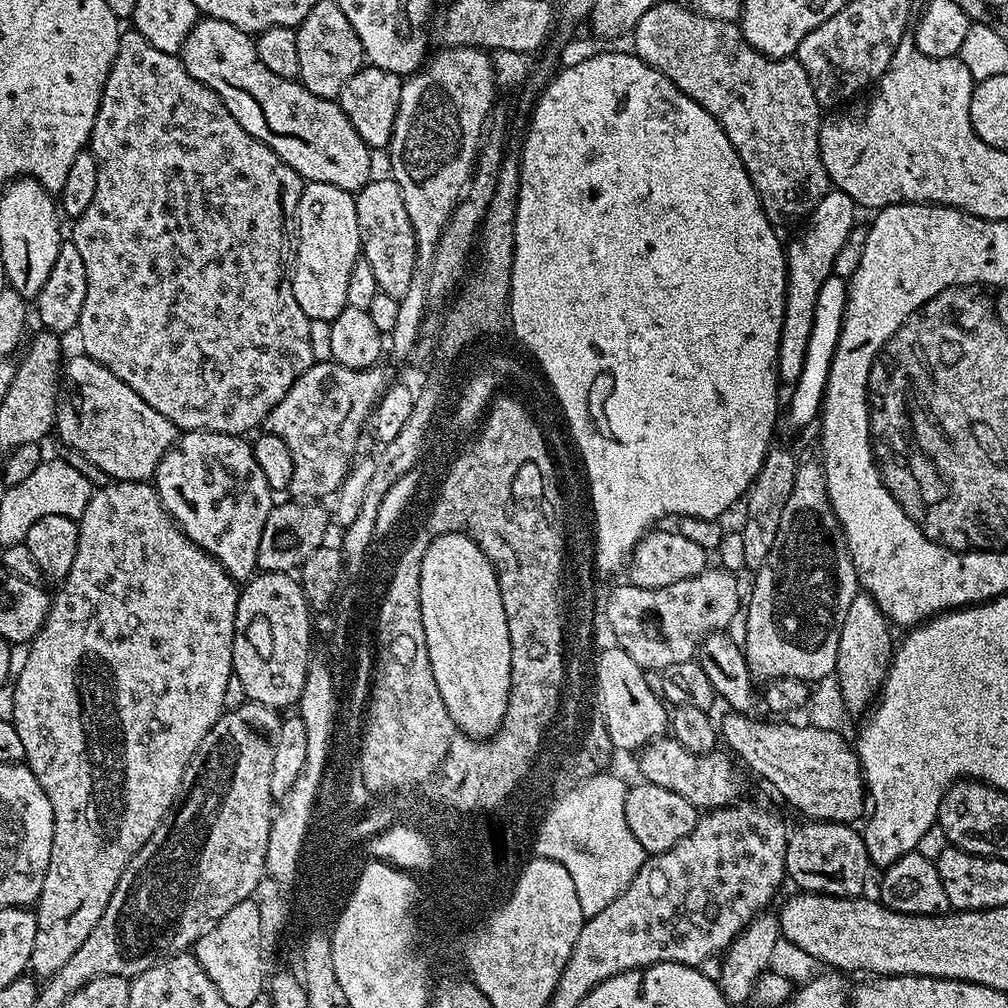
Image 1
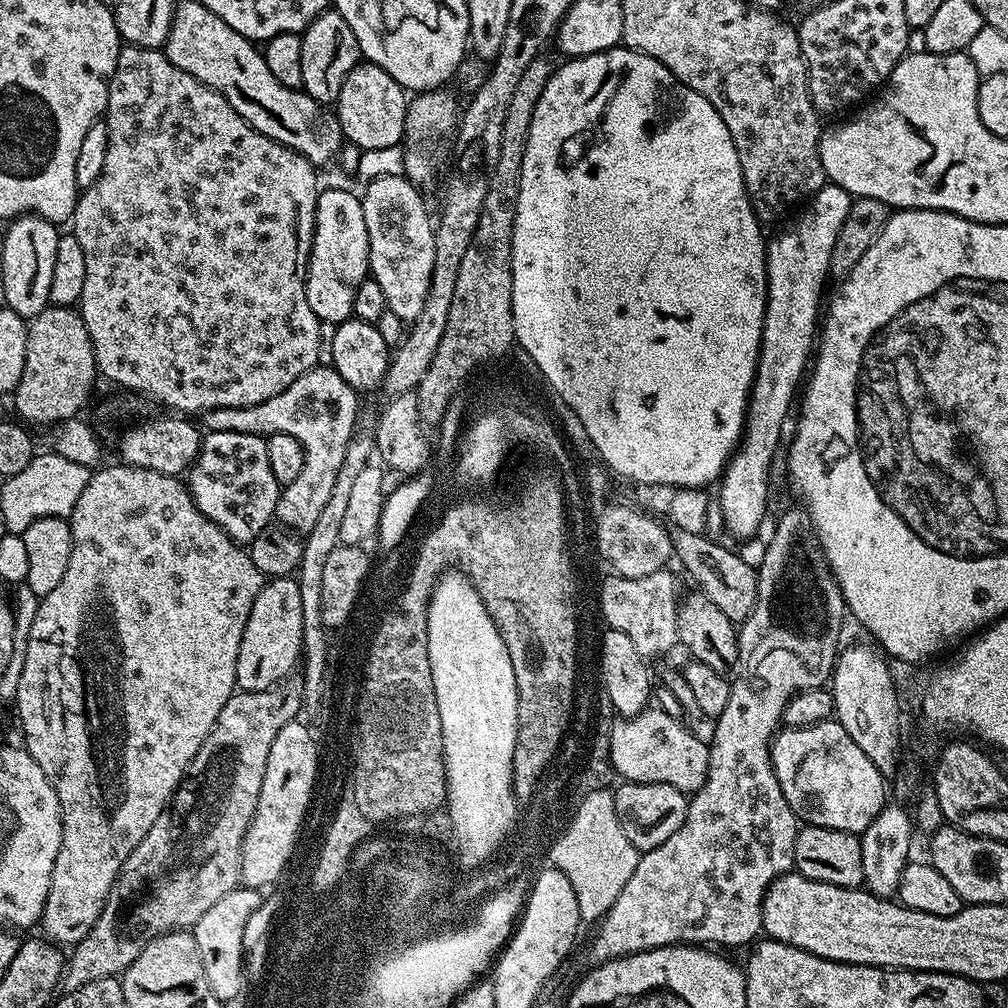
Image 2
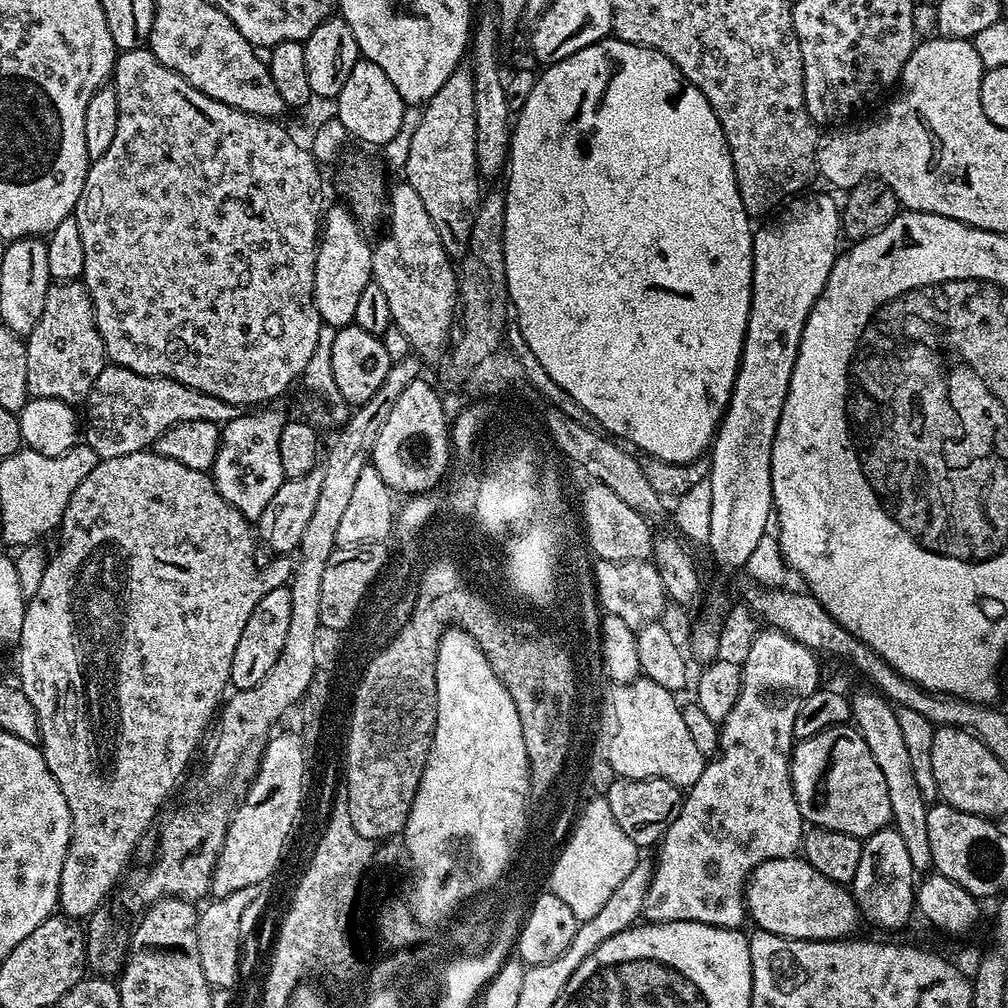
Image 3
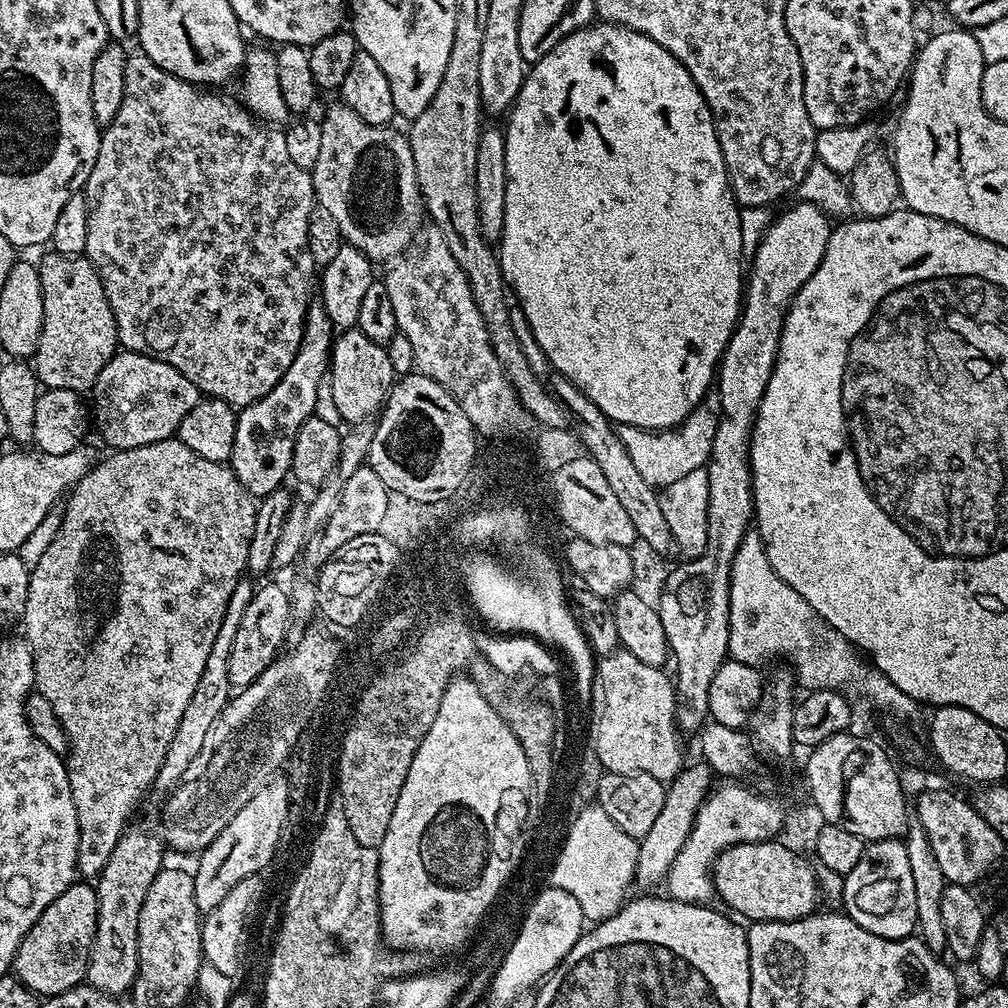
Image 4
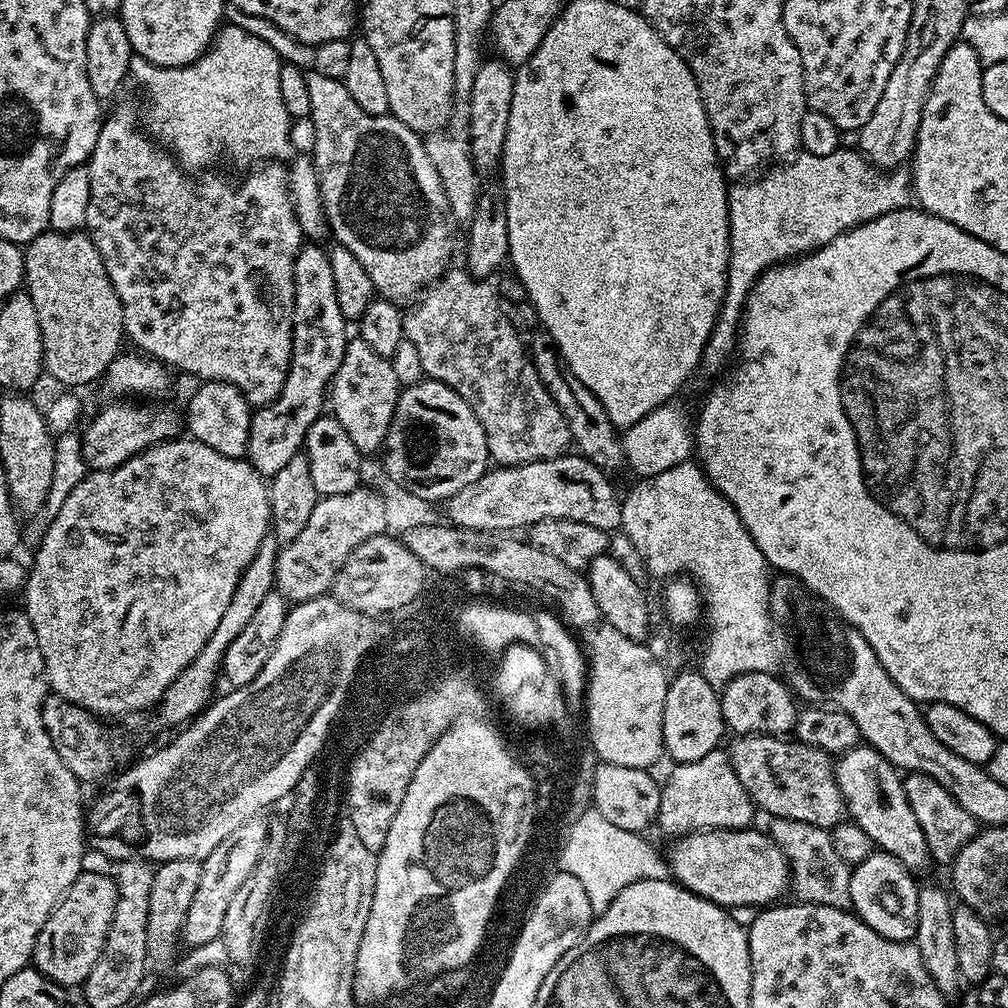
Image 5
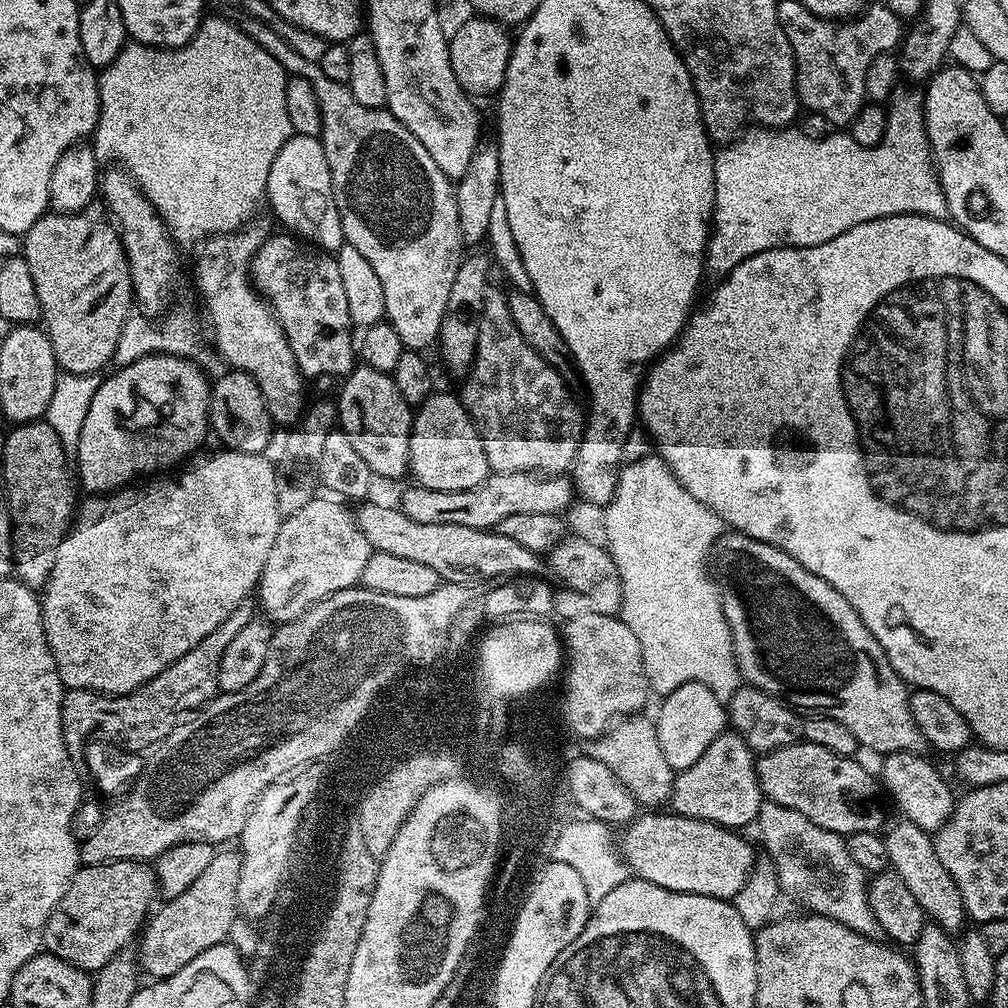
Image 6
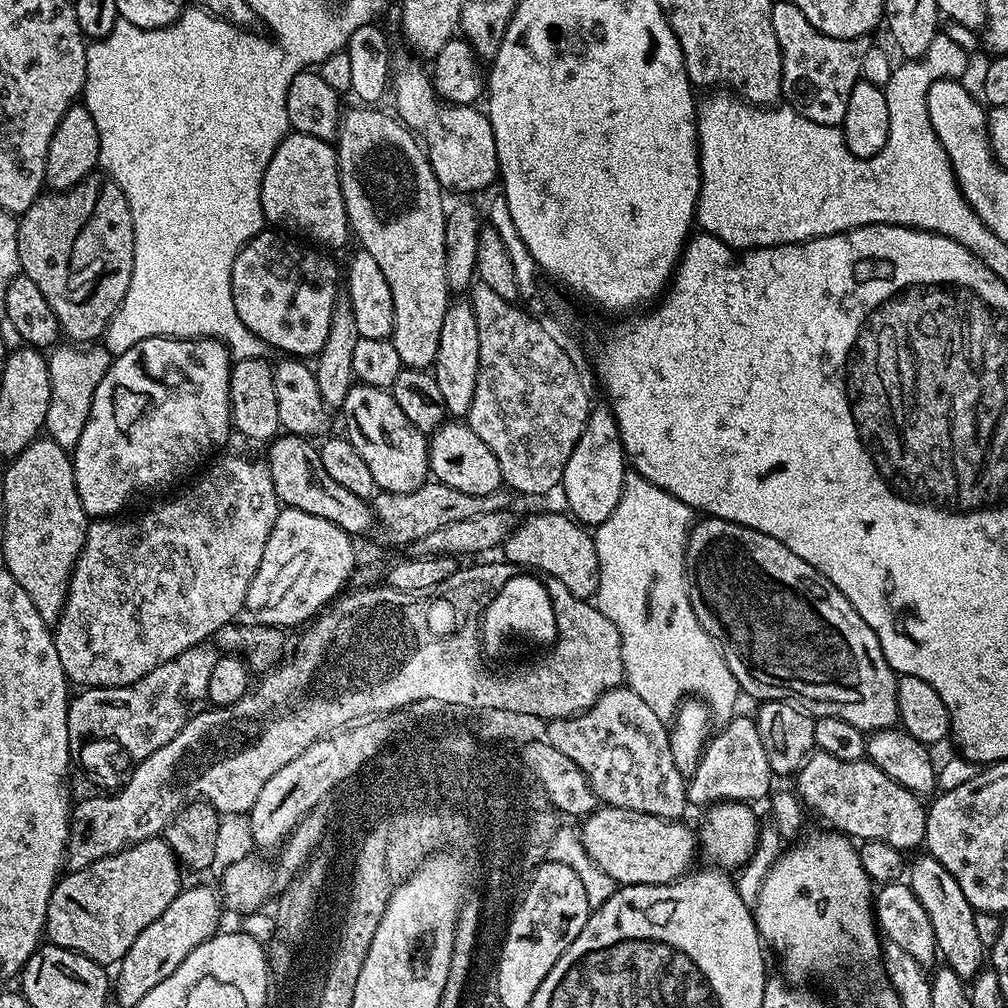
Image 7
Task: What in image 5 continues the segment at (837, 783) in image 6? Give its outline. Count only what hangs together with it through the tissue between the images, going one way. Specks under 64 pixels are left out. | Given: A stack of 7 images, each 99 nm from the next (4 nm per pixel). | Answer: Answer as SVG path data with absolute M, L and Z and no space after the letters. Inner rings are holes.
M739 736L733 741L726 750L731 758L731 766L757 809L762 808L773 819L790 818L792 821L810 822L829 830L845 819L844 795L836 785L834 760L827 752L806 746L797 740L777 736Z

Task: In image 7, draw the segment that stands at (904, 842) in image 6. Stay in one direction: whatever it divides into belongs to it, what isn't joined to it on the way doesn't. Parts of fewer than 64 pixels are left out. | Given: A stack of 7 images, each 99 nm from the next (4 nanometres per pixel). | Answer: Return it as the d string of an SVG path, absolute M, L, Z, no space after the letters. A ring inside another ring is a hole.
M922 854L916 861L911 861L906 872L906 883L912 893L922 902L926 914L930 918L930 926L934 926L934 938L939 959L954 974L958 974L965 982L971 981L986 964L986 950L978 938L978 929L974 927L977 911L962 892L955 878L937 858Z

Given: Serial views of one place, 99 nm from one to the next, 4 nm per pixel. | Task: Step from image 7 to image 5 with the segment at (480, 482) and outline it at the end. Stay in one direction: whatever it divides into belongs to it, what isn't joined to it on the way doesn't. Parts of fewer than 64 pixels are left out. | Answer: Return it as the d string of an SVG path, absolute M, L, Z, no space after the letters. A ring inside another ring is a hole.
M425 378L419 380L416 384L409 384L401 391L398 402L396 403L396 412L392 416L392 424L388 428L388 437L384 440L382 449L382 457L384 456L383 475L393 479L399 486L404 487L412 495L417 495L429 502L443 502L449 500L454 494L458 494L458 490L466 490L466 486L470 486L470 482L478 482L478 478L482 478L482 474L489 471L490 457L488 455L488 447L486 446L486 434L482 430L482 426L478 422L478 418L474 414L474 410L470 410L470 406L464 399L457 394L453 388L446 386L442 380L433 380Z

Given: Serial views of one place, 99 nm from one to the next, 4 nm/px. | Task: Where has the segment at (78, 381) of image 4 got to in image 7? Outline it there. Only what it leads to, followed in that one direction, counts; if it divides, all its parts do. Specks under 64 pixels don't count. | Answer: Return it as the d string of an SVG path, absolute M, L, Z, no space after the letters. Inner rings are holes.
M93 174L64 192L41 194L19 217L16 233L18 234L20 272L28 276L30 282L34 282L34 286L38 286L38 290L42 290L42 298L46 298L46 302L50 302L50 310L54 310L54 314L58 318L61 333L65 337L69 336L67 339L72 342L99 341L103 337L104 331L108 329L110 321L116 316L121 302L126 298L126 290L130 286L130 274L134 266L134 222L130 218L130 206L126 202L126 194L122 194L122 190L111 178Z

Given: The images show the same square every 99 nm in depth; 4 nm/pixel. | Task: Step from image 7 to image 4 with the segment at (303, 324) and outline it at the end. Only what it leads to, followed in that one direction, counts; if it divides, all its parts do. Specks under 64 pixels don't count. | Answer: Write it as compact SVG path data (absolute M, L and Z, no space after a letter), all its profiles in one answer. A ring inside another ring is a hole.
M319 302L309 303L302 342L298 346L298 354L294 354L294 362L290 362L290 370L282 374L278 386L274 386L270 394L239 409L230 466L238 482L242 482L244 489L254 498L268 496L283 485L280 483L284 479L289 479L298 432L317 411L320 388L322 392L330 372L333 343L334 329L324 305Z

